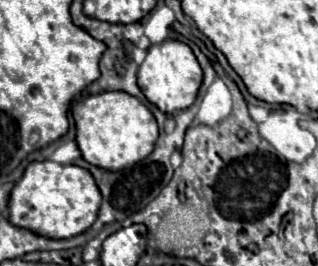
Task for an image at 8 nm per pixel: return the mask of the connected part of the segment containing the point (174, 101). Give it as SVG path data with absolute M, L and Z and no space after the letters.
M164 40L148 48L148 56L138 70L138 86L148 102L158 106L160 112L172 116L178 110L186 110L194 104L198 96L198 88L202 84L202 68L194 56L194 52L178 42L178 40Z

